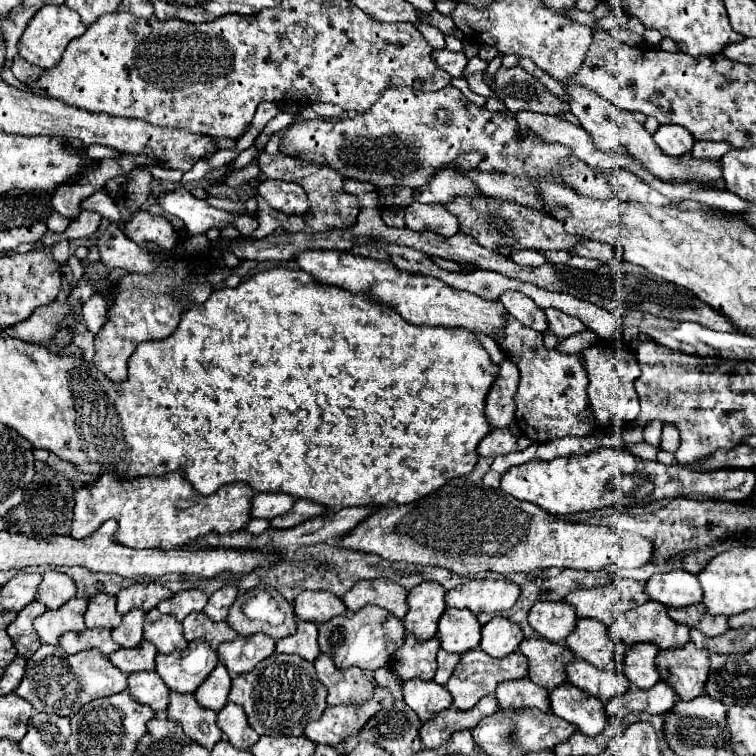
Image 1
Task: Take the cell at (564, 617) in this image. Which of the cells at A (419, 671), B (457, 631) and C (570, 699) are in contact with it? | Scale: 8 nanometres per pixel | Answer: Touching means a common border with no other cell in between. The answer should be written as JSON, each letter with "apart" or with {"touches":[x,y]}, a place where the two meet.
{"A":"apart","B":"apart","C":"apart"}

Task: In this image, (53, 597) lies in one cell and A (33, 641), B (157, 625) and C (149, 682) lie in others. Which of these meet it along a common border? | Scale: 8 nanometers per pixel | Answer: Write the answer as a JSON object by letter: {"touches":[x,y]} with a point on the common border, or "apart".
{"A":{"touches":[42,603]},"B":"apart","C":"apart"}

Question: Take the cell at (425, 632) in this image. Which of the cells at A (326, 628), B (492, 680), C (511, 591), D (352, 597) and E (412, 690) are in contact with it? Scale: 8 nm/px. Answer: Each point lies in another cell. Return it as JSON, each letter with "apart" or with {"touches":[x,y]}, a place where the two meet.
{"A":{"touches":[403,626]},"B":"apart","C":{"touches":[444,599]},"D":{"touches":[407,604]},"E":"apart"}

